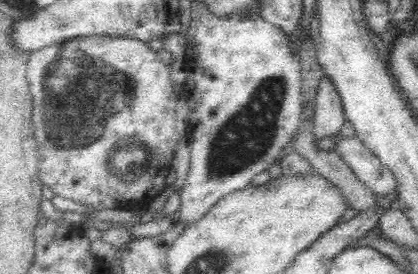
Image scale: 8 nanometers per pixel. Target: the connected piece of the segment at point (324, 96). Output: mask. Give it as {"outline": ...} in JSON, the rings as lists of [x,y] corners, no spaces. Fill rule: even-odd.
{"outline":[[[324,78],[318,90],[314,134],[320,139],[333,138],[342,128],[345,113],[342,100],[330,81]]]}

